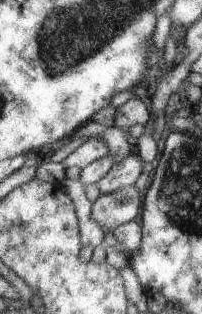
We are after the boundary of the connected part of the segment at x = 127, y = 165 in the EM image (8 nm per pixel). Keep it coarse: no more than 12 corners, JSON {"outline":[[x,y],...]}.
{"outline":[[135,150],[97,182],[101,195],[134,187],[144,162]]}

